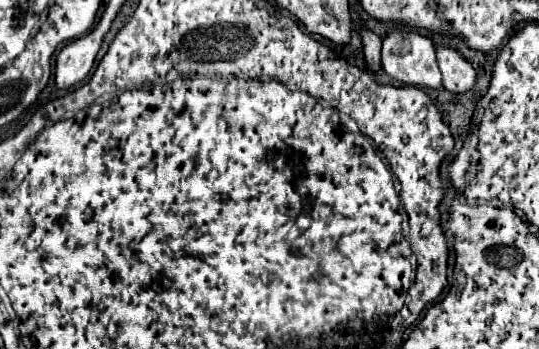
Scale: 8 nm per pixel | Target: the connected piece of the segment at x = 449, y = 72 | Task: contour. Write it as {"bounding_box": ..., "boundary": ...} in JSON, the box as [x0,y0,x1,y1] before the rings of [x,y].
{"bounding_box":[437,47,477,93],"boundary":[[[437,47],[437,63],[443,73],[443,87],[451,93],[465,93],[475,85],[477,73],[453,47]]]}

